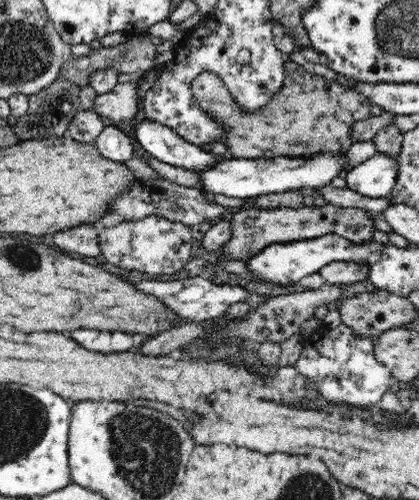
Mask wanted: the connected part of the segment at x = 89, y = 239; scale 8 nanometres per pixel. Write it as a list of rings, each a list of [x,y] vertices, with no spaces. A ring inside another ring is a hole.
[[[78,225],[54,233],[53,241],[64,251],[96,257],[102,255],[98,235],[93,225]]]

